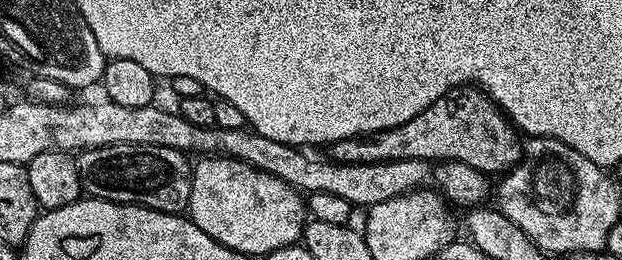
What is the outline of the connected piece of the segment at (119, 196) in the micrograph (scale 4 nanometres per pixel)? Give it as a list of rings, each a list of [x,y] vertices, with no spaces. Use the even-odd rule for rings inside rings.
[[[112,144],[83,150],[76,161],[83,195],[109,202],[128,202],[131,206],[147,206],[169,214],[189,211],[192,162],[181,150],[140,144]]]

